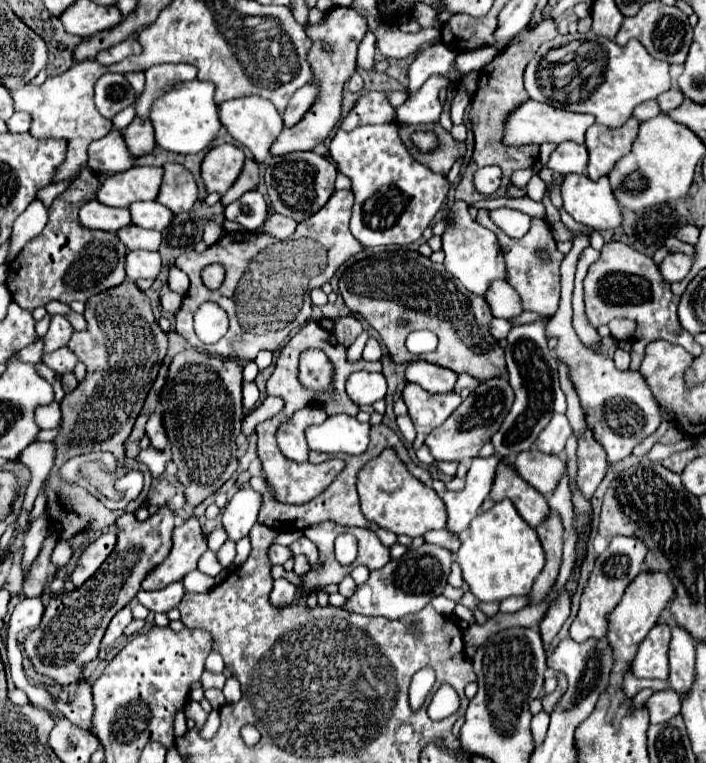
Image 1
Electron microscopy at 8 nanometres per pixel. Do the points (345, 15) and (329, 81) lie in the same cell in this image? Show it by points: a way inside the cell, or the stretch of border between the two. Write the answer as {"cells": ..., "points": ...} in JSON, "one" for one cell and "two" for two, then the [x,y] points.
{"cells":"one","points":[[342,48]]}

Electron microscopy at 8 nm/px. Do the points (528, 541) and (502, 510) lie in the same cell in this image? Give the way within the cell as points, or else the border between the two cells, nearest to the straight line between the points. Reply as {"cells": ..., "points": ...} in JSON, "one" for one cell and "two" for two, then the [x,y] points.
{"cells":"one","points":[[508,528]]}

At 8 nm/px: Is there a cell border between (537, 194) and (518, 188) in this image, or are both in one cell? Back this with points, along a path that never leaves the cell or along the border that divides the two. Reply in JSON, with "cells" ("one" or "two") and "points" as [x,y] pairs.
{"cells":"two","points":[[526,195],[526,186],[528,185],[530,178],[532,178],[534,174],[538,173]]}

